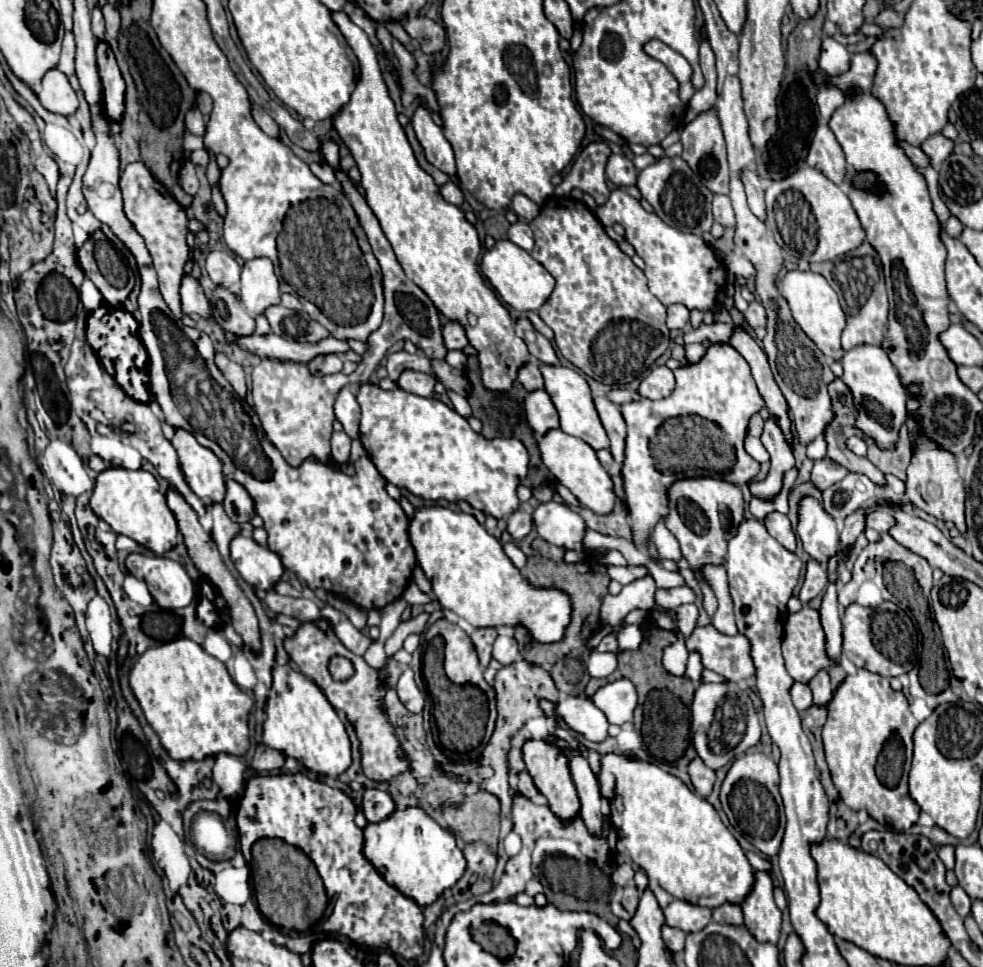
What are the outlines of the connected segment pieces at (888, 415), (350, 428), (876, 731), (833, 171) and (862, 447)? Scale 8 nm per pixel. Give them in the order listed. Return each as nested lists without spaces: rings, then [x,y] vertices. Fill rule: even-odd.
[[[857,346],[843,356],[841,366],[845,370],[843,382],[849,386],[857,408],[855,428],[859,428],[863,436],[869,436],[879,450],[893,450],[899,440],[899,430],[905,424],[907,394],[891,360],[881,346]]]
[[[343,388],[337,396],[335,402],[335,416],[343,424],[343,430],[349,434],[349,438],[359,436],[359,418],[361,418],[361,408],[355,396],[351,394],[349,388]]]
[[[859,670],[859,674],[847,676],[843,680],[843,684],[837,688],[833,696],[833,702],[829,704],[829,718],[823,726],[823,744],[833,784],[841,800],[851,810],[865,810],[873,820],[895,830],[909,830],[919,820],[921,808],[909,796],[907,778],[903,778],[911,769],[913,734],[918,725],[919,722],[911,714],[907,698],[903,696],[903,692],[895,692],[889,686],[889,678],[871,674],[869,670]],[[887,750],[893,750],[897,756],[901,756],[901,772],[897,772],[897,784],[901,782],[899,792],[889,790],[889,776],[887,784],[877,776],[875,762],[879,762],[879,758]]]
[[[823,124],[823,128],[817,128],[815,132],[807,154],[807,164],[817,170],[823,170],[823,174],[835,184],[841,184],[845,180],[845,155],[839,143],[835,142],[835,136],[831,134],[827,124]]]
[[[851,436],[851,438],[847,440],[847,448],[849,448],[851,452],[855,452],[857,456],[867,456],[867,444],[865,444],[865,440],[859,438],[859,436]]]

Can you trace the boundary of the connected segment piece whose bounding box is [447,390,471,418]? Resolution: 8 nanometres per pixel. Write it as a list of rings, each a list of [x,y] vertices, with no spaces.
[[[447,390],[447,396],[451,398],[451,402],[453,402],[453,408],[463,416],[463,418],[469,418],[471,416],[471,408],[469,408],[469,404],[467,404],[467,400],[461,396],[461,394],[455,394],[453,390]]]

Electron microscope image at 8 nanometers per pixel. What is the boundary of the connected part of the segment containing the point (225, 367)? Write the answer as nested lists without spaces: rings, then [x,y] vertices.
[[[221,352],[215,354],[215,364],[217,364],[217,368],[223,372],[223,376],[229,380],[229,384],[235,388],[235,392],[237,392],[241,398],[245,398],[247,386],[245,386],[245,372],[243,372],[243,368],[241,368],[239,364],[235,364],[233,360],[229,360],[229,358],[227,358],[225,354],[221,354]]]

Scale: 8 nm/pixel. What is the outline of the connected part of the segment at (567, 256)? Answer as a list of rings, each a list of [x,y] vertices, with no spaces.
[[[551,196],[535,220],[529,222],[535,234],[535,248],[531,256],[543,264],[555,278],[555,290],[547,302],[537,310],[541,320],[553,328],[555,344],[561,354],[597,382],[623,386],[633,382],[645,372],[669,346],[669,328],[665,326],[665,306],[649,292],[647,278],[627,254],[621,252],[615,240],[611,240],[597,220],[597,216],[581,202],[573,198]]]

